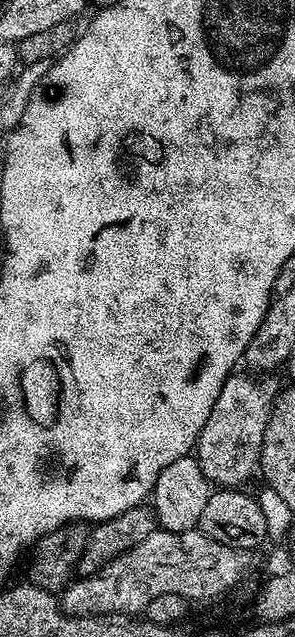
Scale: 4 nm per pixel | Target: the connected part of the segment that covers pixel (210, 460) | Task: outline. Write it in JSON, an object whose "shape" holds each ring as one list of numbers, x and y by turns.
{"shape":[[240,371,232,372,230,377,225,379,225,383,221,387,221,391,217,395,217,399,213,403,213,411,209,411,209,419,205,423,205,427,201,431,198,443,195,444,193,453,194,456,199,458,199,466,201,471,206,475,207,480,211,482,212,486,215,487,239,487,243,484,242,481,250,475,251,472,256,472,257,466,259,464,259,452,261,451,261,443,265,439,265,427,269,423,271,418,271,407,275,404,277,400,277,388,271,381,254,381,251,377,246,377,245,374,239,373]]}

